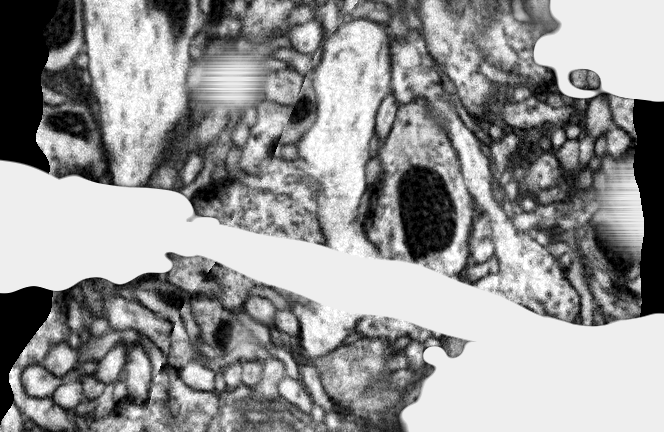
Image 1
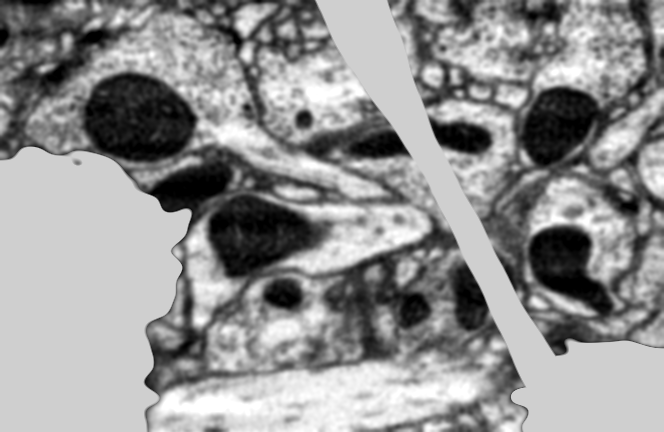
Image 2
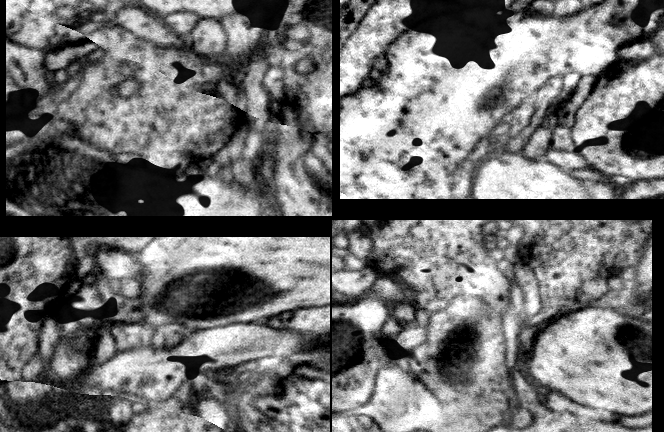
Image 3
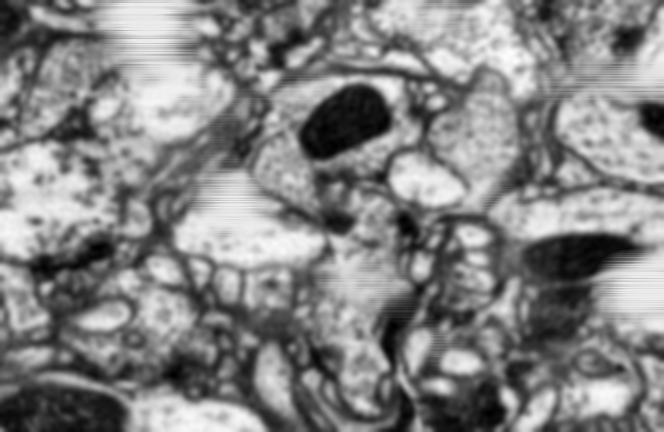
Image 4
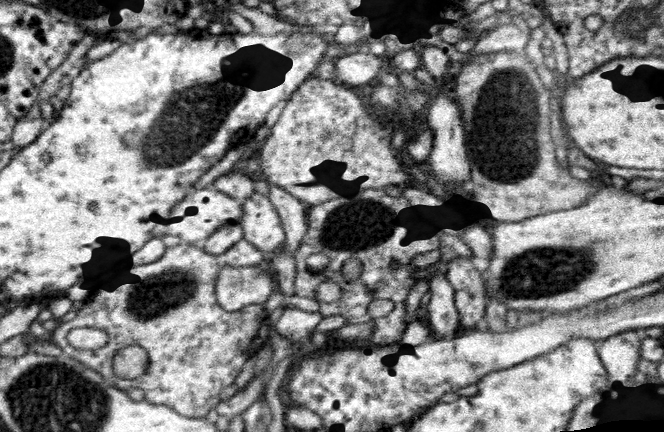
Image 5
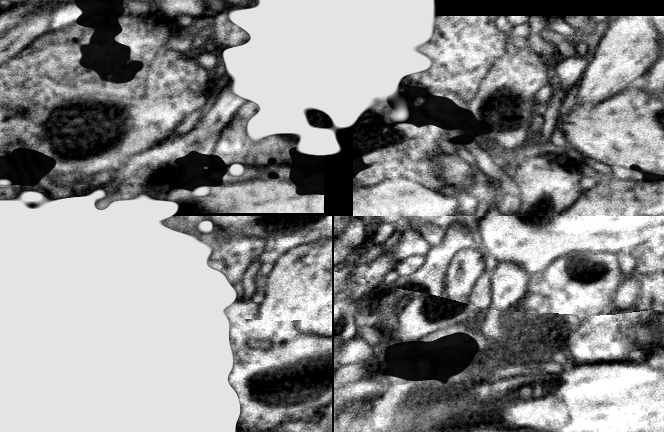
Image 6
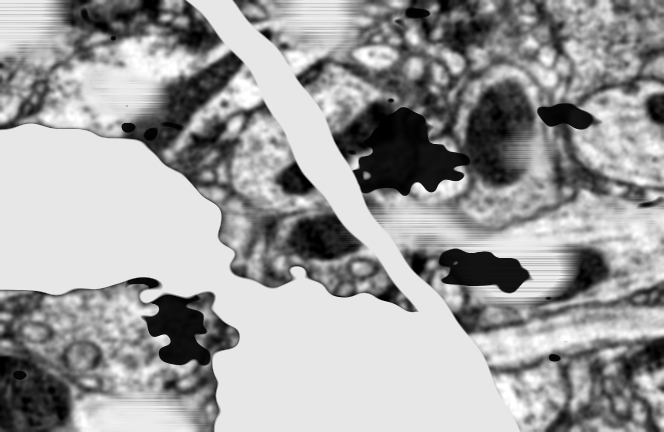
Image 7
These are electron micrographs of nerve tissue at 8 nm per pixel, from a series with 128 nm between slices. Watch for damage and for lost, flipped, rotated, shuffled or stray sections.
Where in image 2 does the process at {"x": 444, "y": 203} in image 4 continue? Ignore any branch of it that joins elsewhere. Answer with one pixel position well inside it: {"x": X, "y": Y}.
{"x": 251, "y": 232}

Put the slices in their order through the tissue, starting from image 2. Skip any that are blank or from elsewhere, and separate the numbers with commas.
2, 6, 1, 4, 3, 7, 5

